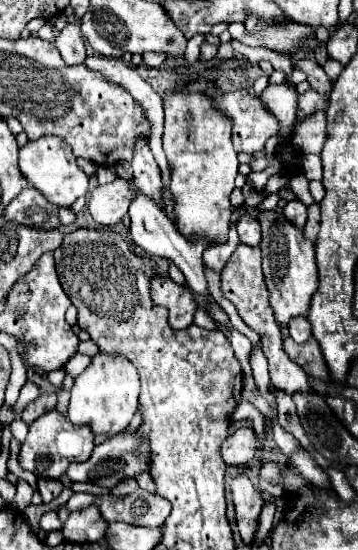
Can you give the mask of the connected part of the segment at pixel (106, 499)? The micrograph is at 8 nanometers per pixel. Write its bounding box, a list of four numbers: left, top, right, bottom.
[67,489,171,527]

